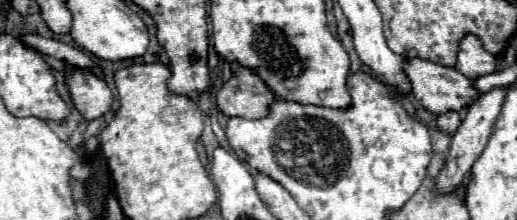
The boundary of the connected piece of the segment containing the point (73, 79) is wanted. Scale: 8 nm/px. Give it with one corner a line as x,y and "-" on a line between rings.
70,68
70,74
66,78
70,96
74,100
74,106
80,110
80,114
86,120
94,120
104,116
114,102
114,96
108,88
108,84
94,76
92,72
82,72
78,68

